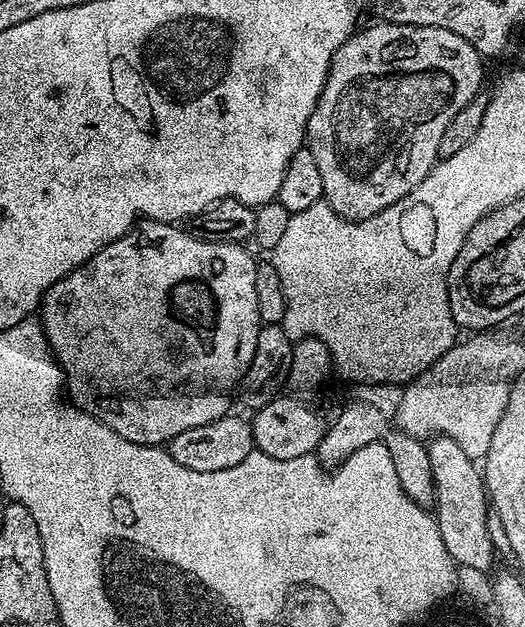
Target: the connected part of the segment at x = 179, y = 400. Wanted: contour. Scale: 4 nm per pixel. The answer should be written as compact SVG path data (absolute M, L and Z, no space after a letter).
M144 220L137 223L122 238L118 238L114 242L110 242L100 252L95 252L92 259L82 268L74 269L69 276L64 276L58 282L54 282L54 286L50 286L44 292L44 298L40 301L38 309L38 320L44 330L44 337L48 339L48 347L52 349L52 355L57 364L60 365L60 371L66 381L66 392L70 397L71 403L81 408L83 412L88 412L95 420L102 421L106 426L110 426L110 430L114 430L122 438L126 438L135 444L151 444L153 446L167 445L178 434L182 434L182 430L190 430L194 426L206 426L206 422L214 422L220 416L225 415L229 411L228 395L232 392L232 387L239 385L244 379L246 370L250 366L250 362L254 358L254 346L258 346L258 334L262 327L262 319L260 320L260 296L256 293L256 260L247 252L243 243L226 244L219 238L208 238L212 240L195 240L188 232L183 232L183 227L177 226L172 222L162 220Z

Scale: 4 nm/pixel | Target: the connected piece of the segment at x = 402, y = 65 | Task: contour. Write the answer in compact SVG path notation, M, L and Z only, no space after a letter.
M379 23L372 24L369 28L361 27L353 32L348 37L348 41L333 52L332 64L328 68L328 77L324 83L322 94L314 106L314 114L310 114L306 133L306 147L314 154L314 162L318 162L318 171L322 173L324 199L339 216L347 220L365 220L386 210L386 206L394 206L394 202L406 198L406 194L410 194L410 190L414 190L414 186L418 186L418 182L422 182L422 178L426 178L426 174L430 174L430 170L436 165L442 136L447 127L454 123L455 115L469 102L481 95L480 87L484 84L485 61L478 49L470 42L466 42L466 38L445 28L431 28L421 24Z

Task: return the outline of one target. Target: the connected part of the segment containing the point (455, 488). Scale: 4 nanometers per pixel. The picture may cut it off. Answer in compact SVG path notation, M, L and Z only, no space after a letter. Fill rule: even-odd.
M448 436L435 437L427 445L427 449L435 484L434 517L442 539L447 541L453 556L460 557L464 566L488 572L491 569L491 564L496 560L496 548L492 545L492 528L488 525L490 501L484 487L481 469L478 467L477 461L471 460L466 454L466 450L462 450L462 446L458 446L458 442L454 442Z

